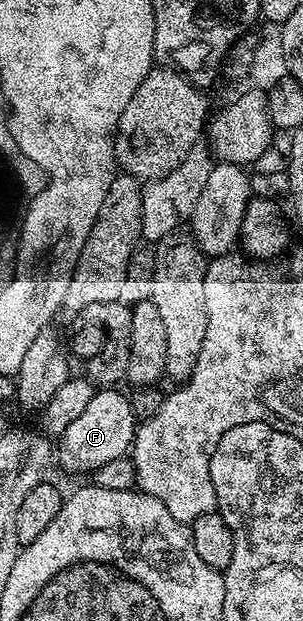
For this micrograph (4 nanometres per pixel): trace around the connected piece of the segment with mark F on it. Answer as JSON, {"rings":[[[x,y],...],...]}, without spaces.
{"rings":[[[115,388],[96,389],[89,400],[89,408],[65,428],[65,432],[57,438],[57,462],[71,474],[94,475],[109,460],[124,457],[132,449],[137,419],[131,407],[130,397],[125,393],[118,394]]]}

